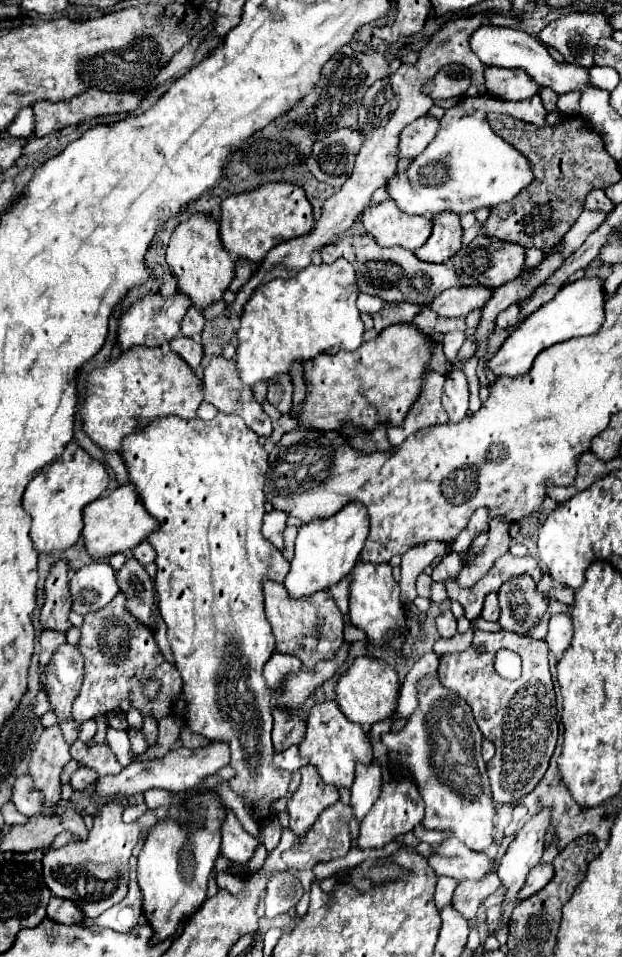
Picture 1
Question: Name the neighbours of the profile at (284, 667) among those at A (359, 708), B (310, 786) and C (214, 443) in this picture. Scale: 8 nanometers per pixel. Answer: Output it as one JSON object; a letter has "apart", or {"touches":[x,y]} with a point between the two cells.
{"A":"apart","B":"apart","C":{"touches":[263,675]}}

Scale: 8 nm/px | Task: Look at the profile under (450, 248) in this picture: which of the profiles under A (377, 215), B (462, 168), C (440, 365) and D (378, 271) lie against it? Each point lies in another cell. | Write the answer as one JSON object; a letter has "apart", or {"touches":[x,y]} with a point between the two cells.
{"A":{"touches":[429,235]},"B":{"touches":[446,210]},"C":"apart","D":{"touches":[427,261]}}

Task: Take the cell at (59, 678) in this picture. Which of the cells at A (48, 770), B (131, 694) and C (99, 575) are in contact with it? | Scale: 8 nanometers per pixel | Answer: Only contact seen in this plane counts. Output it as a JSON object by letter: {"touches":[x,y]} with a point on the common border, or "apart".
{"A":{"touches":[62,734]},"B":{"touches":[80,686]},"C":"apart"}

